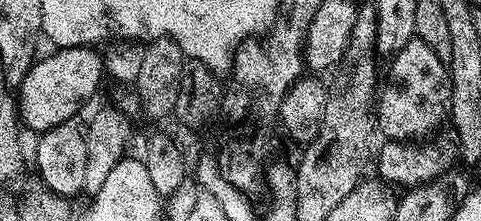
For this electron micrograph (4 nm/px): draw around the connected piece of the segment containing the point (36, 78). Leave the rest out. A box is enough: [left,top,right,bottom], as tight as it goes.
[18,47,106,134]

